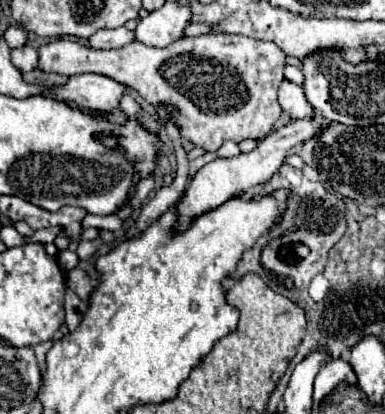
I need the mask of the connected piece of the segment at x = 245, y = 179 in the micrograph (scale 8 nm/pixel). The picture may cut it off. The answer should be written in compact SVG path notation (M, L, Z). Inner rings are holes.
M290 120L284 128L272 132L264 140L258 142L258 148L248 154L238 154L230 160L218 158L204 168L196 172L196 176L190 180L184 196L180 198L180 222L188 222L192 214L204 214L204 210L214 210L220 206L220 202L228 202L228 198L236 198L236 194L250 194L254 186L264 184L272 178L272 174L282 166L286 154L292 146L302 144L304 140L312 138L316 134L318 126L314 120Z

